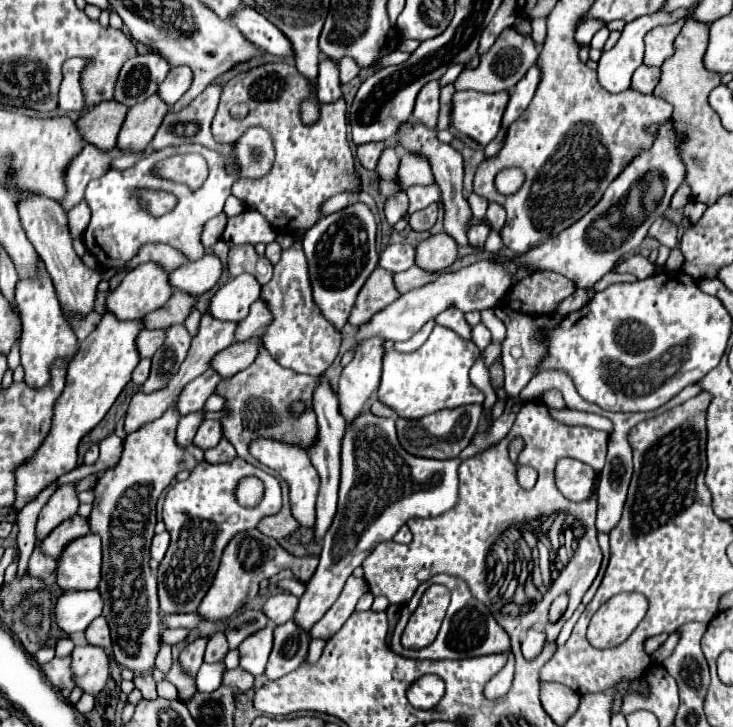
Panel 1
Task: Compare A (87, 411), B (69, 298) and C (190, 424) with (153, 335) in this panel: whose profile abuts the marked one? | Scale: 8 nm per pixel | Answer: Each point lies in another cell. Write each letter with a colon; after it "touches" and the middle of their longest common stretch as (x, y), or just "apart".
A: touches (136, 343)
B: apart
C: apart

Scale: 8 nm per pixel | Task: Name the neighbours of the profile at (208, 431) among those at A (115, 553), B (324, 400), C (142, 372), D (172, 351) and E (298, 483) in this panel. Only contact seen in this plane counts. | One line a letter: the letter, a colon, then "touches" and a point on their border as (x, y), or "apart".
A: touches (198, 446)
B: apart
C: apart
D: apart
E: apart

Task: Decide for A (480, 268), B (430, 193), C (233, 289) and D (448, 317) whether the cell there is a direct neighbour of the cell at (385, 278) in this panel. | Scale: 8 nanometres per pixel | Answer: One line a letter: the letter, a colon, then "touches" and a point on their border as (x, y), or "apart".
A: touches (379, 310)
B: apart
C: apart
D: apart

